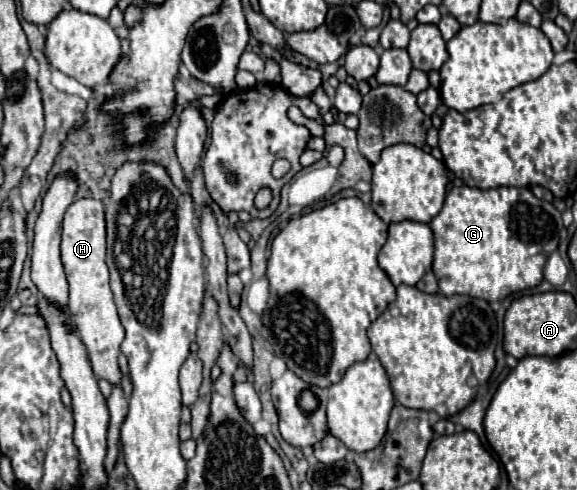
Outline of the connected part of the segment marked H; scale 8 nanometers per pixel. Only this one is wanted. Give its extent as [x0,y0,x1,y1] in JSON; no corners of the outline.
[61,198,125,384]

